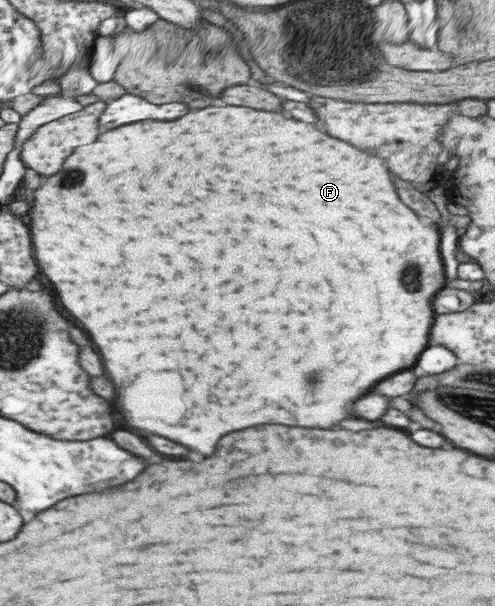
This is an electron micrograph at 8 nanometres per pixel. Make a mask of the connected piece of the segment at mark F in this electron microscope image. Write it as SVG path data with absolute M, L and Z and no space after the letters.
M226 105L226 107L208 107L208 109L200 109L196 113L190 113L178 121L140 121L140 123L132 123L128 127L120 127L114 131L108 131L100 136L96 143L91 143L79 147L68 159L68 163L64 165L64 171L60 171L58 175L44 179L41 186L32 193L34 195L34 209L31 211L32 218L32 236L36 241L36 257L40 259L40 267L44 269L44 273L56 283L58 295L62 299L62 303L66 305L66 309L78 317L86 329L92 333L94 343L98 345L100 353L104 355L106 361L106 369L108 375L114 379L114 383L118 385L118 407L124 411L124 417L130 419L132 427L138 429L146 429L152 431L156 435L164 435L168 439L172 439L172 433L176 431L178 439L190 439L194 437L194 441L184 441L188 443L186 447L194 449L194 451L202 451L206 455L214 455L220 439L224 439L228 433L234 431L242 431L242 429L250 429L256 425L266 425L266 423L280 423L280 425L294 425L294 427L318 427L318 429L326 429L332 427L336 421L348 419L352 415L352 403L366 395L370 391L370 387L374 387L380 379L398 373L402 369L408 369L416 363L418 355L424 351L424 347L428 345L428 335L431 335L430 327L434 319L434 311L432 311L432 297L436 295L442 287L444 287L444 265L440 257L442 245L440 242L440 233L432 227L426 227L420 223L418 215L406 207L394 187L394 177L396 173L390 171L390 162L387 159L374 157L370 153L364 153L356 147L352 147L350 143L344 143L340 139L334 139L322 131L316 129L314 123L304 123L298 119L288 119L284 113L276 113L276 111L258 111L258 109L250 109L250 107L236 107L236 105Z

